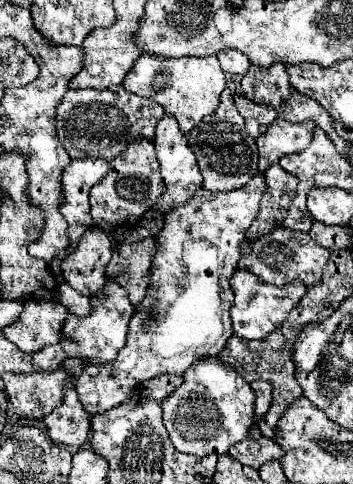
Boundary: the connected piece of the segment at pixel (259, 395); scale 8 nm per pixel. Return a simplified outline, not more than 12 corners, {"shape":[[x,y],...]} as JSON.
{"shape":[[252,381],[256,391],[256,423],[272,403],[272,385]]}

